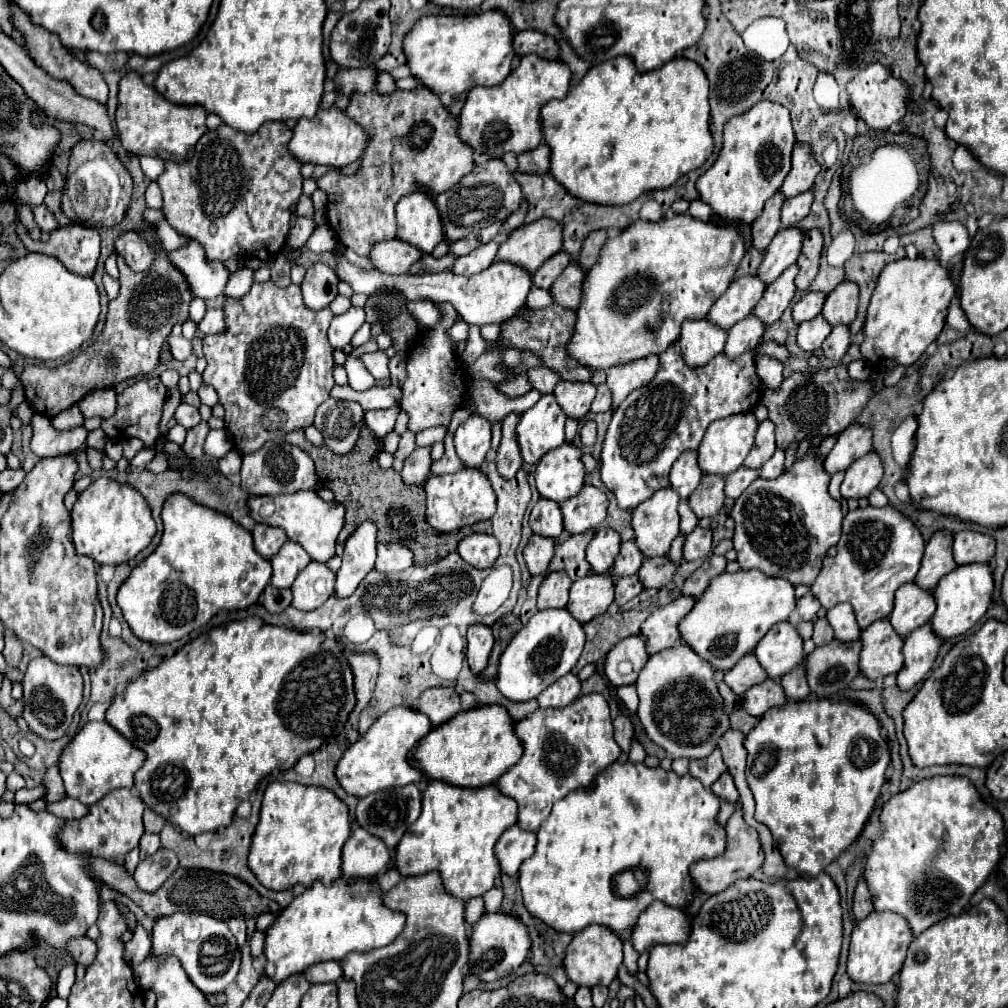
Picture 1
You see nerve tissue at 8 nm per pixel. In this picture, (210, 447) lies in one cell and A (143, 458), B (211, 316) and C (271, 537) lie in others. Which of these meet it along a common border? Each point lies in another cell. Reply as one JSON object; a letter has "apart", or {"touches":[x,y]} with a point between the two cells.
{"A":"apart","B":"apart","C":"apart"}

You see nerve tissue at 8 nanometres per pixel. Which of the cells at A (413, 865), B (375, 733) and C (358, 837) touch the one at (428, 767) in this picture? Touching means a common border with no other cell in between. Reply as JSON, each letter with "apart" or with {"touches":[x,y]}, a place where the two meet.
{"A":{"touches":[460,786]},"B":{"touches":[419,740]},"C":"apart"}

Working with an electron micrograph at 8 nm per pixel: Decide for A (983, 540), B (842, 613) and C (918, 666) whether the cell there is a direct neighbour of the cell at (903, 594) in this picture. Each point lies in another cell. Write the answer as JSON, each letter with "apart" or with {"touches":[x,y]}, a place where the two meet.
{"A":"apart","B":"apart","C":{"touches":[917,628]}}

